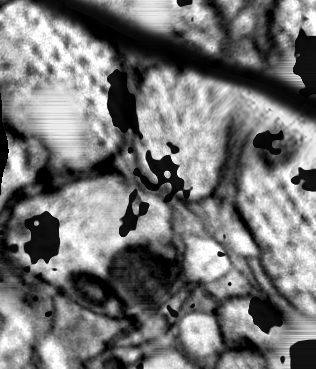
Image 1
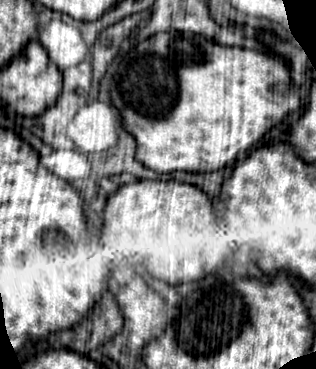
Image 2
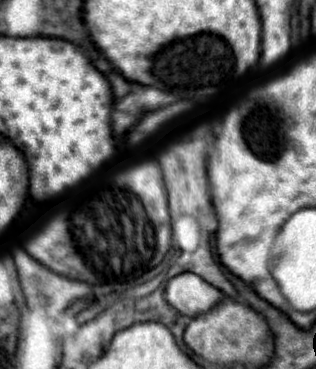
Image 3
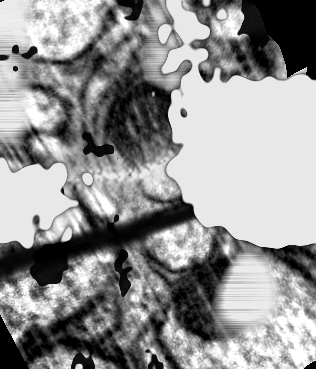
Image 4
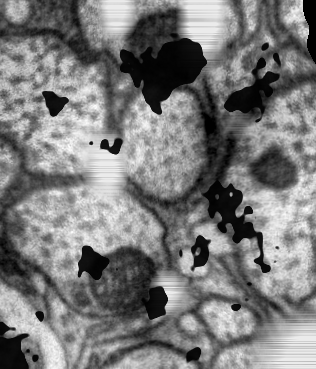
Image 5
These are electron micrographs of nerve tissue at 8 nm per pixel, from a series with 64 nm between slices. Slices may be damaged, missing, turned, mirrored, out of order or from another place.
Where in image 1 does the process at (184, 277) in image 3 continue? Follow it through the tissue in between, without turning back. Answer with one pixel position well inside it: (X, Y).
(248, 324)

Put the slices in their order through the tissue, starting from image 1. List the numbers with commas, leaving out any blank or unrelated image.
1, 2, 5, 4, 3

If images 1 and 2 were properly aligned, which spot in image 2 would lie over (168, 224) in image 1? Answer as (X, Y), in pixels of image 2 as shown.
(147, 145)

